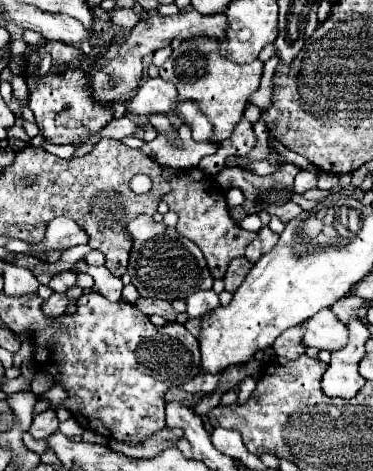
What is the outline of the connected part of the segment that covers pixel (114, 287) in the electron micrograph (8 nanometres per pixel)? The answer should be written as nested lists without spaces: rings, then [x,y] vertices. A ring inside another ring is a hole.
[[[79,261],[75,267],[79,273],[89,273],[93,277],[93,281],[95,281],[93,291],[95,293],[107,297],[109,301],[121,301],[123,283],[107,267],[93,267],[93,265],[87,265],[85,261]]]

